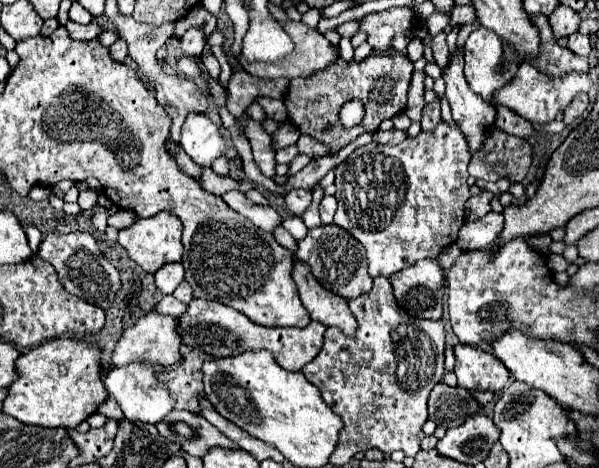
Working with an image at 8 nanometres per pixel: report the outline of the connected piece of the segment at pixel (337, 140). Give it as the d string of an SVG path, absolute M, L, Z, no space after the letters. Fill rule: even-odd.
M372 54L364 62L344 62L338 60L334 66L314 74L312 78L294 78L290 80L288 94L284 98L290 120L296 124L300 134L308 134L332 148L332 152L342 150L348 142L358 138L364 132L376 132L380 122L394 118L404 112L414 64L406 54ZM360 98L366 106L366 116L360 126L344 130L338 122L338 110L346 100Z

